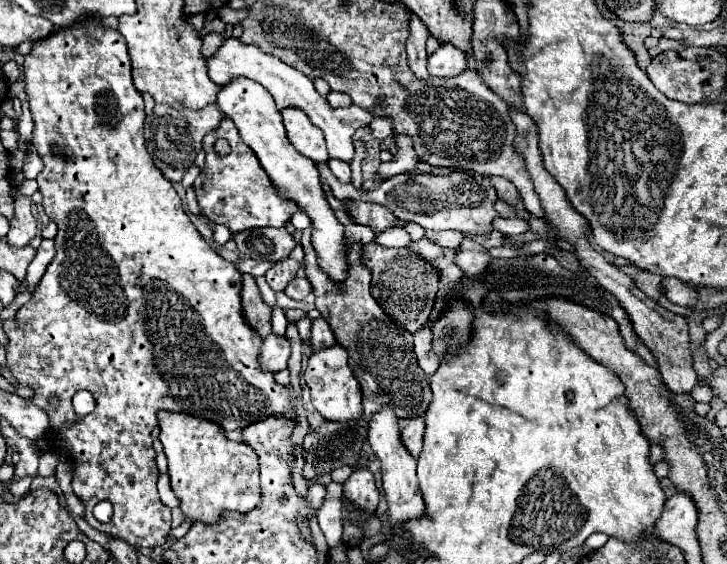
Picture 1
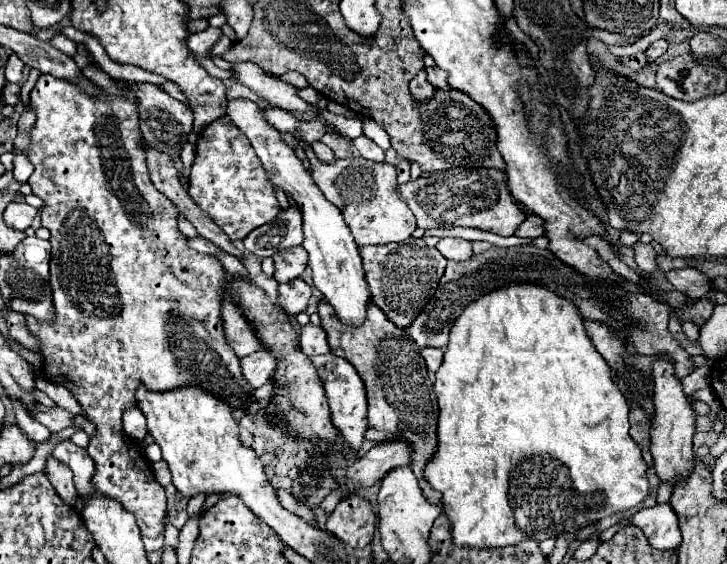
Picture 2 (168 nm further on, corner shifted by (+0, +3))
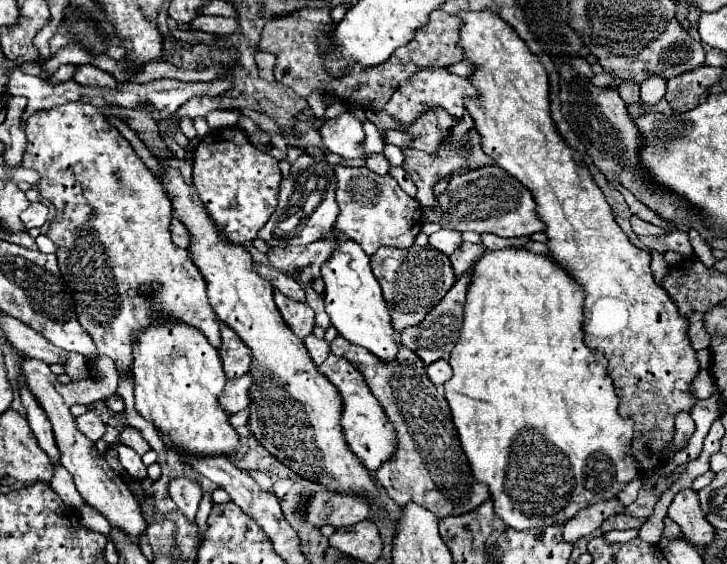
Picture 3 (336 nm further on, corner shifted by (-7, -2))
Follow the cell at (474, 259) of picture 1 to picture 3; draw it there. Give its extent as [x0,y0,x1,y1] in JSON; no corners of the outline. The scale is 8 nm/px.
[430,229,462,257]

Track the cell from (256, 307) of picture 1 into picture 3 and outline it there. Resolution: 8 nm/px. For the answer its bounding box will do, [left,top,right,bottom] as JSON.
[218,325,252,379]

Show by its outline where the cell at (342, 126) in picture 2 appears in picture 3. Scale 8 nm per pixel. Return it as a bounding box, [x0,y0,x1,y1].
[334,165,422,255]

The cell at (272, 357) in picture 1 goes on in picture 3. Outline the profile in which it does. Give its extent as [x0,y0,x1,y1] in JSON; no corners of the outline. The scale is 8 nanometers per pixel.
[222,373,252,413]

